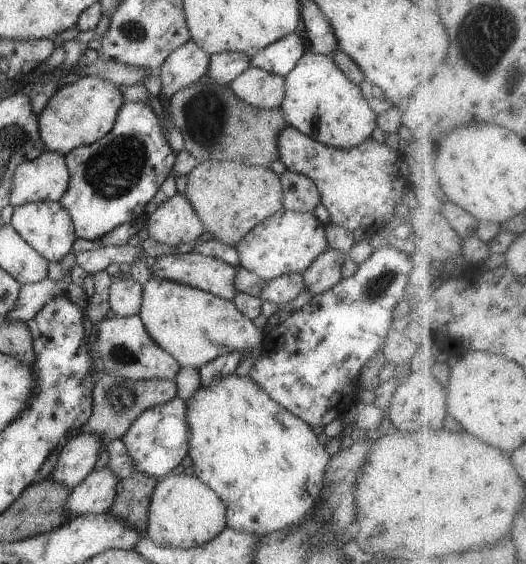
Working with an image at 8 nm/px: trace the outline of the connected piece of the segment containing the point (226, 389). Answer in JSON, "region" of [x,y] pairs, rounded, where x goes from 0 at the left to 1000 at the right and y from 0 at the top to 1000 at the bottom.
{"region":[[[447,660],[432,668],[411,672],[403,681],[382,683],[371,693],[369,700],[354,709],[354,748],[361,761],[357,778],[357,807],[367,817],[367,832],[375,844],[394,863],[399,863],[420,883],[430,895],[430,931],[445,940],[458,940],[471,947],[502,950],[517,947],[521,941],[536,940],[553,933],[570,933],[584,918],[589,918],[601,904],[605,888],[614,883],[622,871],[618,863],[616,839],[627,809],[618,793],[603,780],[603,762],[593,759],[582,746],[557,736],[548,725],[534,722],[525,711],[519,711],[510,697],[490,684],[473,667],[454,667]]]}

